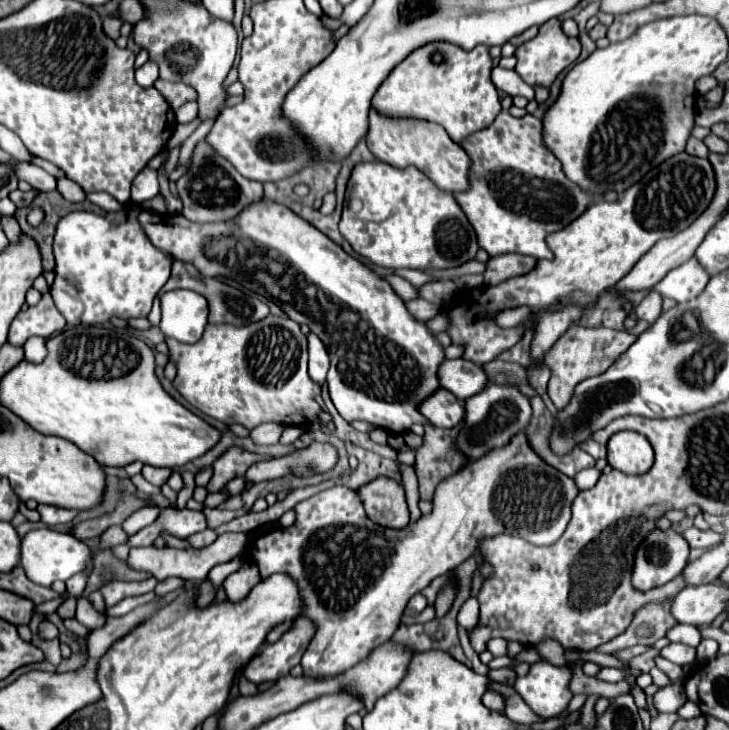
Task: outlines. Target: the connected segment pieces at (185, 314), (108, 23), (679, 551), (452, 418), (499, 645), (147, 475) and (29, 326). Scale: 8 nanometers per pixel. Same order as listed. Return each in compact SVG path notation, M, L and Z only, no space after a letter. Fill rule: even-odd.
M188 289L166 291L160 297L164 337L174 337L182 343L196 343L208 323L208 303L200 293Z
M106 17L106 19L104 19L104 23L102 23L104 35L116 41L116 39L120 37L120 25L122 25L122 23L118 23L118 21L116 21L116 17Z
M654 529L642 539L638 549L634 551L632 587L638 589L638 591L660 587L660 585L676 579L678 571L682 571L686 567L686 563L688 563L688 543L686 543L686 539L680 533L676 533L674 529L668 529L668 531Z
M438 389L430 397L426 397L420 405L418 411L436 427L456 427L462 417L464 417L464 407L462 403L446 389Z
M492 639L492 641L488 643L488 651L490 651L494 657L508 655L508 641L504 641L504 639Z
M144 465L144 469L142 469L144 479L146 479L146 481L150 481L152 485L156 485L156 487L164 485L164 483L166 483L166 479L170 477L170 473L172 473L172 469L166 469L166 467L152 467L152 465Z
M44 293L34 307L28 307L14 317L10 325L8 341L12 345L24 345L24 341L32 335L40 335L48 339L54 333L62 331L64 327L66 327L66 321L62 313L58 313L50 293Z

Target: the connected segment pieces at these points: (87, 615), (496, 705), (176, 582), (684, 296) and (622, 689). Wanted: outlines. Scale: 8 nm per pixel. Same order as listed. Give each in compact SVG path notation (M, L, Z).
M80 597L80 599L78 599L76 619L78 619L84 627L88 627L90 631L96 629L96 627L102 627L102 623L104 623L104 617L90 605L90 601L88 601L86 597Z
M488 691L488 693L484 695L484 705L486 705L486 707L490 707L490 709L500 711L500 709L504 707L502 695L500 695L500 693L496 693L496 691Z
M164 579L164 581L160 581L158 583L158 587L156 587L156 595L166 595L168 591L174 591L174 589L178 589L178 587L182 587L184 583L180 581L180 579Z
M696 257L688 259L680 267L672 269L654 289L662 293L662 297L670 297L676 303L694 299L708 283L710 275L704 271L704 267L696 261Z
M576 659L570 663L570 669L574 673L572 677L572 683L570 683L570 691L574 695L596 695L596 697L606 697L606 699L614 699L618 695L624 695L624 693L632 693L632 685L628 681L618 681L618 683L608 683L608 681L602 681L598 677L590 677L582 671L582 665L586 661L582 659Z

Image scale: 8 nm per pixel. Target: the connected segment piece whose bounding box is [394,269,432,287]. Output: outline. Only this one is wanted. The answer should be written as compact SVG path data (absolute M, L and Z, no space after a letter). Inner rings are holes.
M396 269L394 273L396 273L396 275L400 275L400 277L404 277L404 279L408 279L408 283L412 283L414 287L422 287L424 283L432 281L432 277L428 277L428 275L426 275L426 273L422 273L422 271L412 271L412 269Z

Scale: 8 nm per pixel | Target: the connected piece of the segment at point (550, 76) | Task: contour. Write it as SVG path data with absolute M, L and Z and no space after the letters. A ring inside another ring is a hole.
M550 19L546 21L538 35L526 43L522 43L514 57L518 59L516 63L516 73L528 83L528 85L544 85L544 87L550 87L552 81L556 79L556 75L560 71L564 71L568 65L572 65L580 55L580 41L578 39L572 39L568 35L564 35L562 27L560 27L560 21L558 19Z

